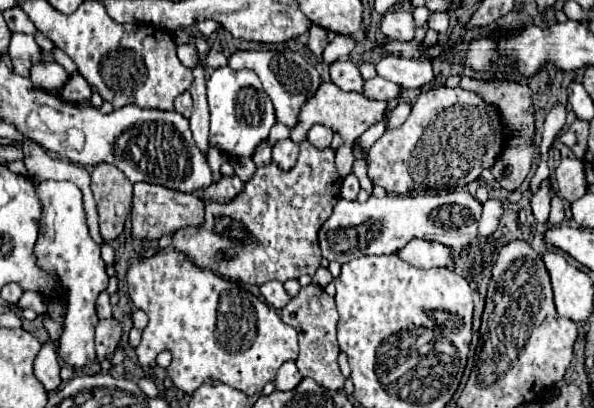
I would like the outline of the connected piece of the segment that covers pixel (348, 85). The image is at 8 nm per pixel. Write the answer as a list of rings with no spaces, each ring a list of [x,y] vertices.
[[[334,61],[328,73],[330,73],[330,81],[342,91],[356,91],[356,93],[362,91],[364,81],[360,77],[358,67],[352,61]]]

